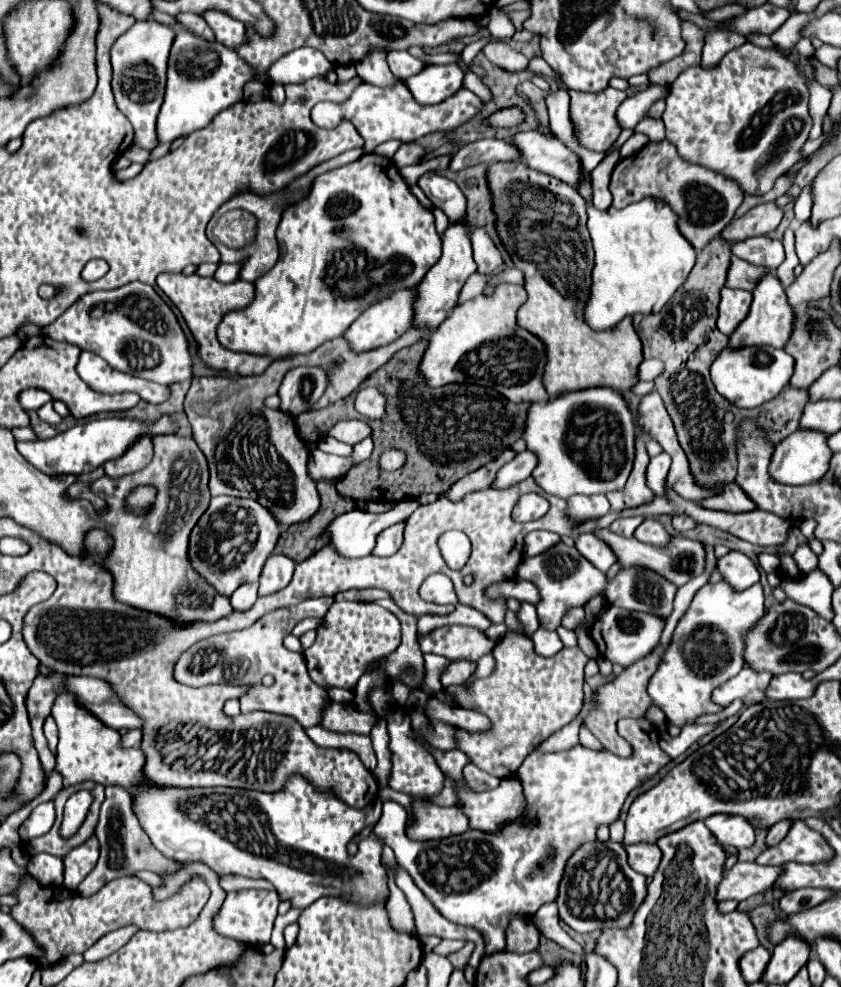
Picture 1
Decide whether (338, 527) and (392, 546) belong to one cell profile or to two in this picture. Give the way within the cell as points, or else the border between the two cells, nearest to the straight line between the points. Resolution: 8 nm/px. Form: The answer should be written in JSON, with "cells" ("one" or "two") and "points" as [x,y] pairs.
{"cells":"two","points":[[372,555],[373,548],[376,544],[377,536],[383,530],[385,530],[385,528],[388,528],[389,526],[394,526],[398,523],[403,523]]}

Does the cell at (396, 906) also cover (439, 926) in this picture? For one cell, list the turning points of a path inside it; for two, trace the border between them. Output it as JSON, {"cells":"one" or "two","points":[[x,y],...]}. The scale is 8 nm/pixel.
{"cells":"two","points":[[397,869],[395,882],[397,886],[405,893],[405,896],[407,897],[407,902],[409,902],[409,904],[411,905],[415,918],[417,935]]}

